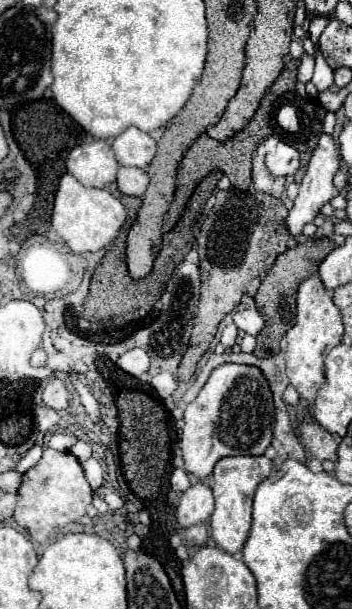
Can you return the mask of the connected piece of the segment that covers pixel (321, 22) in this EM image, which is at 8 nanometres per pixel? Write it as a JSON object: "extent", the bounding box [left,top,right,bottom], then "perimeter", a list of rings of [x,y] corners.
{"extent":[309,17,331,47],"perimeter":[[[317,17],[317,19],[313,19],[313,21],[311,21],[311,25],[309,25],[309,33],[311,33],[311,37],[313,37],[315,47],[317,47],[317,37],[323,33],[323,29],[327,27],[327,23],[329,23],[329,21],[331,21],[329,17]]]}

